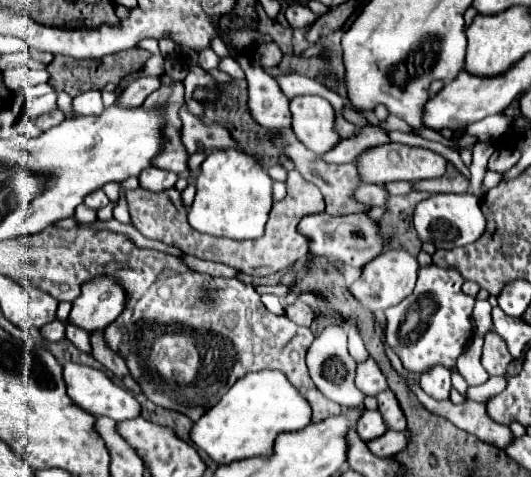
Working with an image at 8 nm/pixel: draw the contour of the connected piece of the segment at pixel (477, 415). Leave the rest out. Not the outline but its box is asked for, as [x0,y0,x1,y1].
[411,385,515,449]

